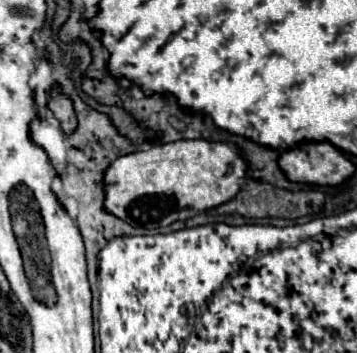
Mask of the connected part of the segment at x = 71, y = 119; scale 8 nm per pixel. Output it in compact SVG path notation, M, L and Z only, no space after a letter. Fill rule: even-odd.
M59 91L51 93L51 99L49 99L49 109L53 111L53 115L59 119L63 131L71 133L75 131L77 127L77 119L73 115L73 107L71 107L71 99Z

